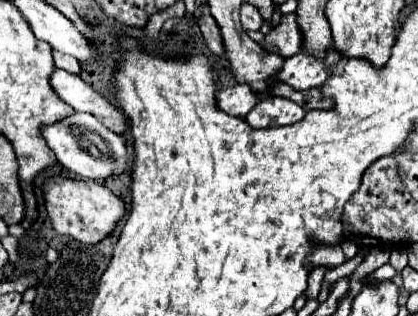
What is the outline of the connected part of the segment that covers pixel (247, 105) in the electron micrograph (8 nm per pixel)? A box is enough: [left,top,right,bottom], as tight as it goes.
[217,85,261,119]

